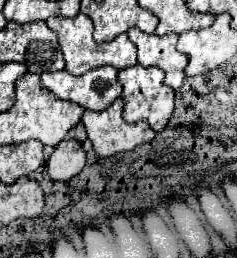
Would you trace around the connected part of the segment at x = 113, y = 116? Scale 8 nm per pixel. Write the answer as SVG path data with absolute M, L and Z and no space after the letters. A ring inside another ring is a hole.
M121 98L101 112L85 110L83 124L97 156L107 158L117 152L127 152L155 138L155 132L147 122L129 124L123 120L121 114L123 114Z

